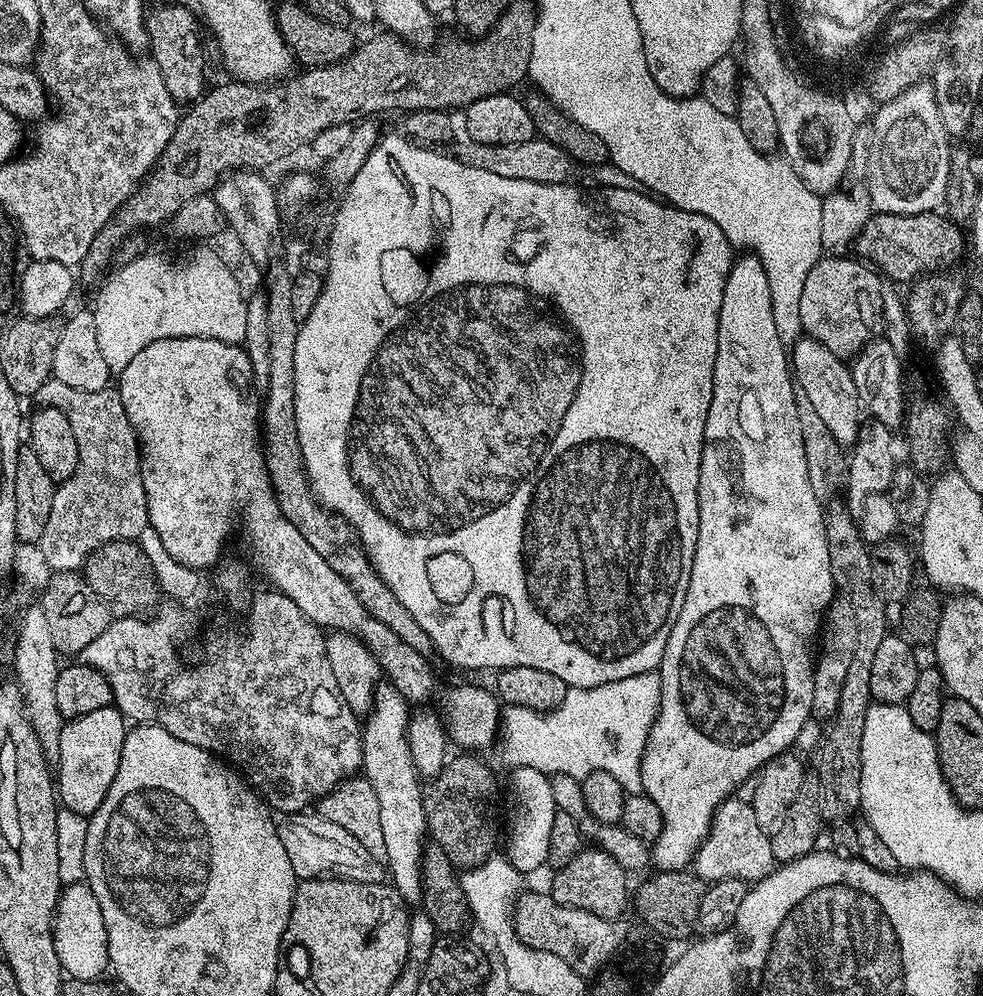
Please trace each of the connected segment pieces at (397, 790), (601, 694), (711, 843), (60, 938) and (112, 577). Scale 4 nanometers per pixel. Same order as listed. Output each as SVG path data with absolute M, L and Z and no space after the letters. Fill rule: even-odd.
M392 683L377 684L376 693L372 695L372 711L362 728L362 776L370 782L370 786L374 786L374 795L378 798L382 839L386 842L386 868L391 883L400 891L401 898L409 905L416 906L421 903L424 894L424 874L420 863L424 861L424 845L429 830L424 813L422 782L412 764L408 745L408 708L409 701Z
M654 671L636 674L634 678L622 678L597 688L569 688L563 702L550 712L535 712L522 706L505 707L502 712L502 731L498 736L500 756L508 764L524 768L520 770L569 776L581 782L595 772L609 772L622 782L625 793L643 793L642 754L660 709L661 694L660 673Z
M729 798L716 809L716 817L708 831L708 837L700 843L694 857L694 871L701 880L725 880L738 878L745 882L755 882L766 878L777 867L772 849L772 837L762 834L757 818L747 799Z
M86 882L67 885L61 891L60 900L56 904L56 916L52 919L52 937L56 953L60 959L60 967L73 980L99 980L109 971L108 939L106 938L106 922L102 922L102 906L98 906L98 898L94 898L94 890Z
M119 540L103 544L98 551L88 557L82 569L82 575L90 590L98 594L98 598L113 617L144 618L157 611L156 603L159 602L160 596L162 597L162 589L150 566L150 560L146 558L146 554L135 540Z

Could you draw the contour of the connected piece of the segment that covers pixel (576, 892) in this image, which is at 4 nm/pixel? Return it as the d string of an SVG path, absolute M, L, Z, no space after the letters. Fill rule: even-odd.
M600 847L589 849L589 852L588 849L581 850L569 864L558 869L552 880L550 895L554 902L567 908L586 910L607 920L621 919L625 915L623 912L630 908L630 892L627 892L629 873Z

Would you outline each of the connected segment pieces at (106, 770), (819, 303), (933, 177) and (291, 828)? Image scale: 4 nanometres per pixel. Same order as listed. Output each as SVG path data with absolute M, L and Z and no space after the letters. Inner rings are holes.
M115 706L82 714L82 718L65 723L58 761L58 800L63 807L74 810L74 814L79 816L89 817L98 806L102 806L102 798L106 798L114 774L118 774L125 731L126 721Z
M825 255L806 274L802 302L798 302L803 335L822 342L826 350L841 358L852 358L863 352L884 323L885 285L880 280L881 273L859 259Z
M920 81L914 86L904 90L902 94L896 98L883 101L877 108L879 108L879 110L874 116L872 128L870 127L867 170L864 173L864 182L868 189L868 197L871 199L873 209L876 212L894 214L916 214L939 209L944 203L946 186L948 184L948 174L950 174L950 164L953 149L951 137L945 130L945 126L942 124L941 115L938 114L936 95L934 94L931 81Z
M308 814L289 815L278 824L282 846L286 846L286 858L290 858L290 866L296 877L310 880L338 873L341 879L362 881L364 884L381 883L385 879L386 872L381 861L375 860L366 846L362 846L362 842L358 842L358 838L350 834L350 830L337 826L335 822L318 814L304 815ZM339 868L344 869L336 872Z

